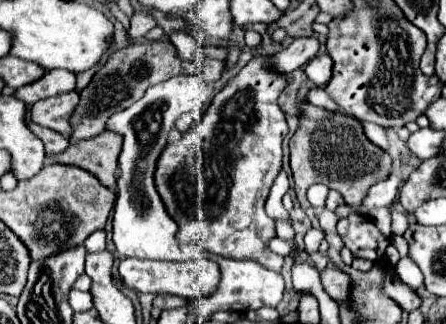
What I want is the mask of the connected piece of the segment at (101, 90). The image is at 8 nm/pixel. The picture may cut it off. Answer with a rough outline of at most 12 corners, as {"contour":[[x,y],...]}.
{"contour":[[172,43],[114,51],[80,91],[72,135],[28,121],[46,155],[92,139],[110,115],[176,75],[222,75],[222,61],[182,61]]}

